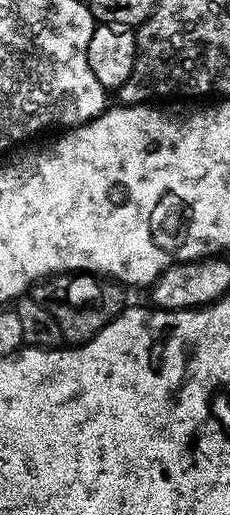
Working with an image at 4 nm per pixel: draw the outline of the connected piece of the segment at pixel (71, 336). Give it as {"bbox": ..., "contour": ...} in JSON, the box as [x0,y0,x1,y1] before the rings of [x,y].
{"bbox":[31,272,126,344],"contour":[[[84,272],[54,274],[42,281],[36,282],[31,296],[55,316],[55,324],[59,324],[62,339],[69,344],[80,344],[94,338],[104,326],[115,316],[126,309],[126,287],[119,282],[106,280],[104,277]]]}

